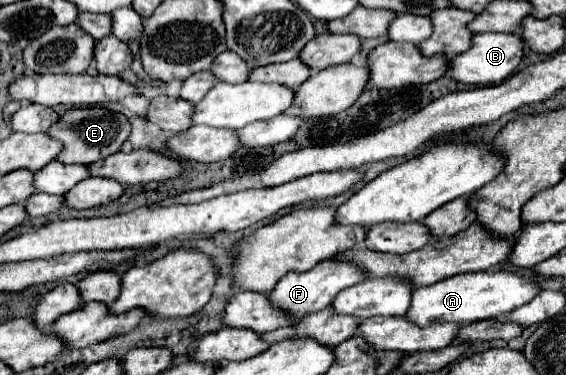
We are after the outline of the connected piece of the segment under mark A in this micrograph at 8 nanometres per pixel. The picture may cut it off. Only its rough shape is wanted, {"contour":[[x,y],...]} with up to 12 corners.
{"contour":[[511,271],[413,289],[405,317],[465,325],[507,315],[539,287]]}

